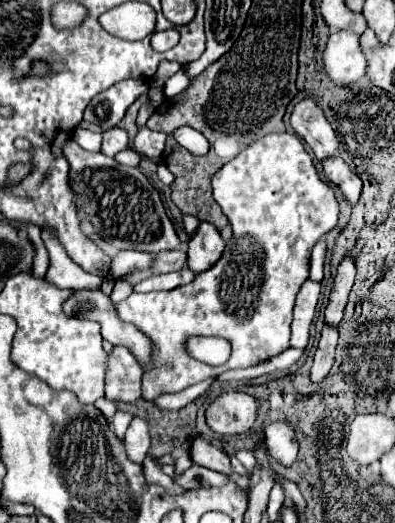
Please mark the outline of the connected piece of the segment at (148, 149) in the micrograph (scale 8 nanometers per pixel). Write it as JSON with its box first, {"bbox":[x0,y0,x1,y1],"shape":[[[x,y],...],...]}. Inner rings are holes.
{"bbox":[135,127,165,159],"shape":[[[139,127],[135,137],[135,151],[149,159],[159,159],[165,147],[165,135],[157,131],[149,131],[149,127]]]}

